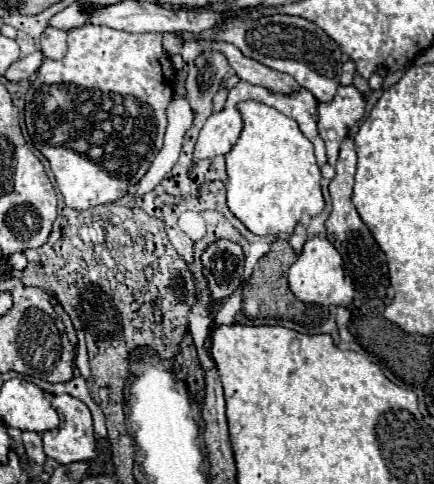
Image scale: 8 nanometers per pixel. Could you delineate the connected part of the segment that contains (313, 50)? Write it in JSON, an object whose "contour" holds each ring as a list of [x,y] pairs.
{"contour":[[[264,16],[258,20],[240,20],[232,22],[220,30],[208,32],[212,40],[226,40],[240,48],[246,58],[256,58],[272,70],[290,74],[302,88],[312,92],[320,102],[330,102],[340,86],[342,70],[342,50],[336,42],[314,22],[300,16]]]}

